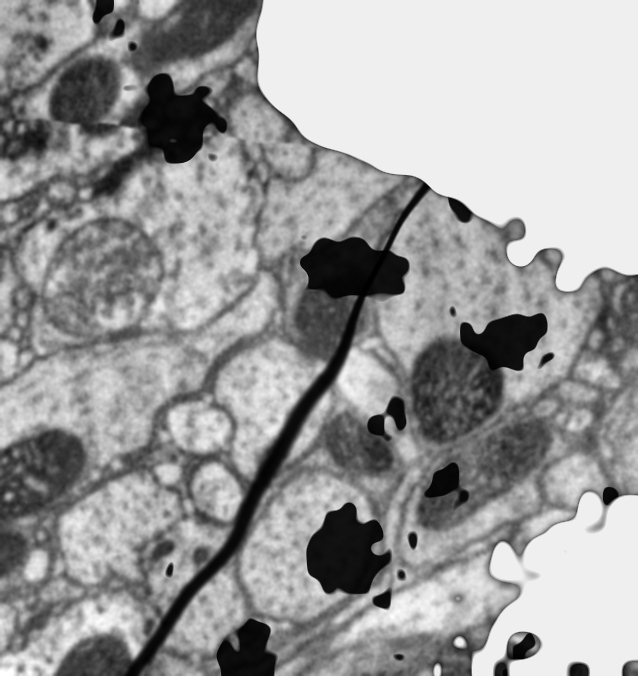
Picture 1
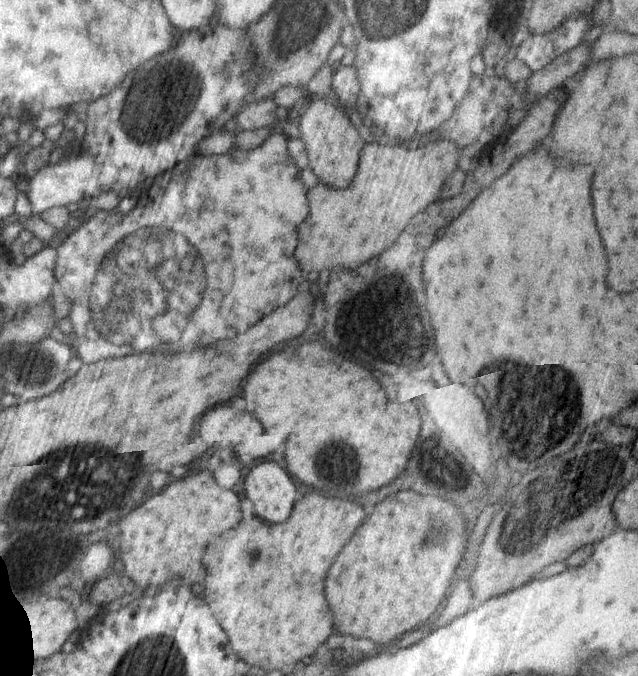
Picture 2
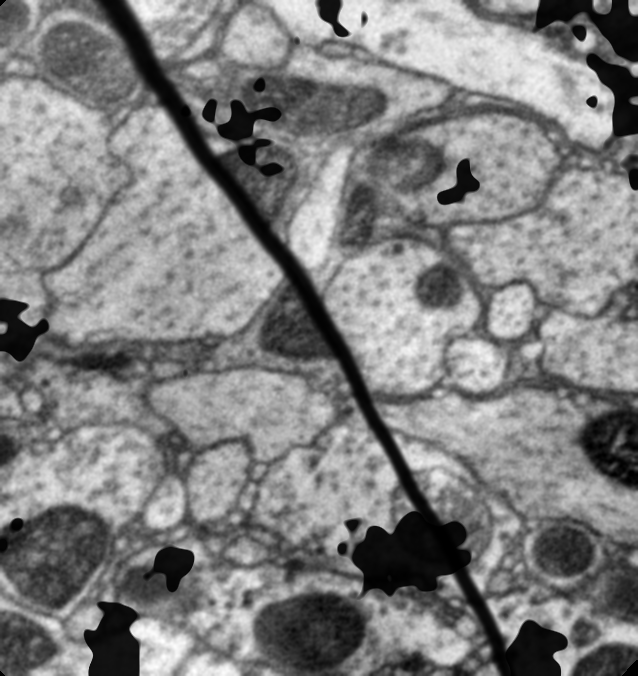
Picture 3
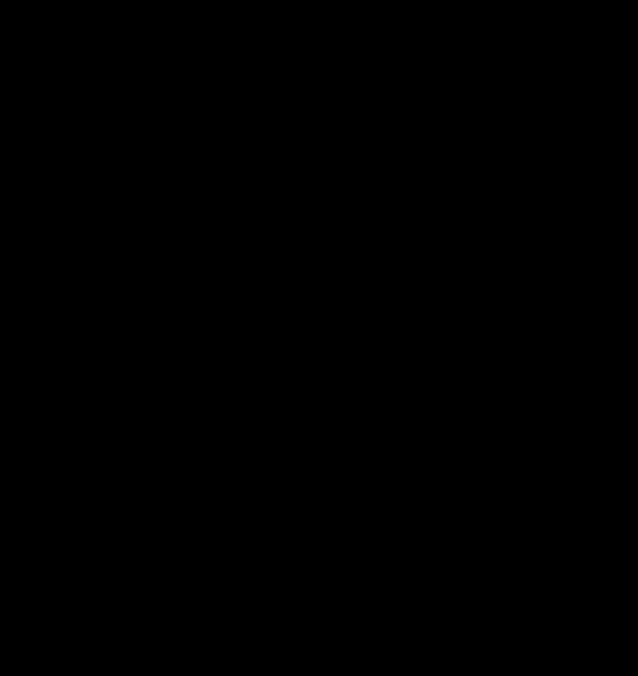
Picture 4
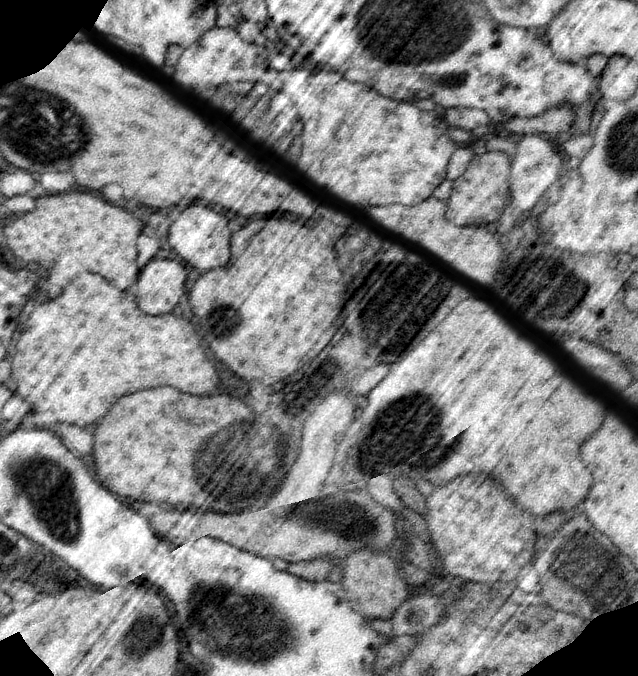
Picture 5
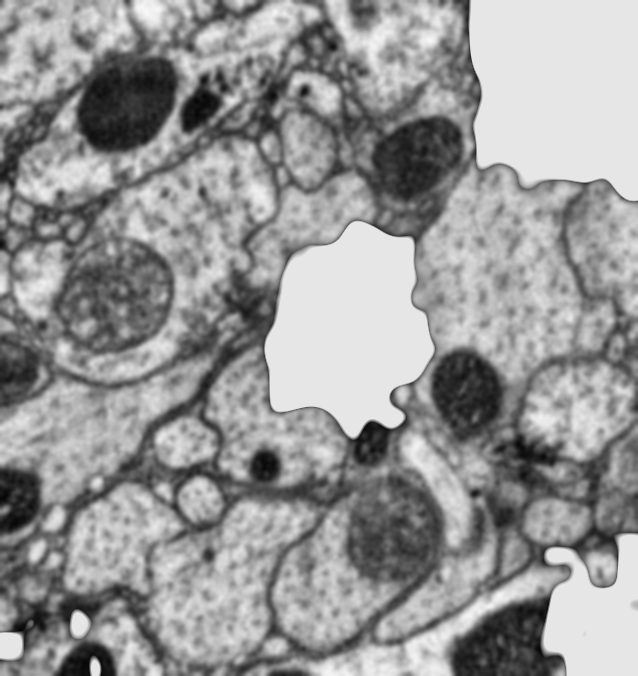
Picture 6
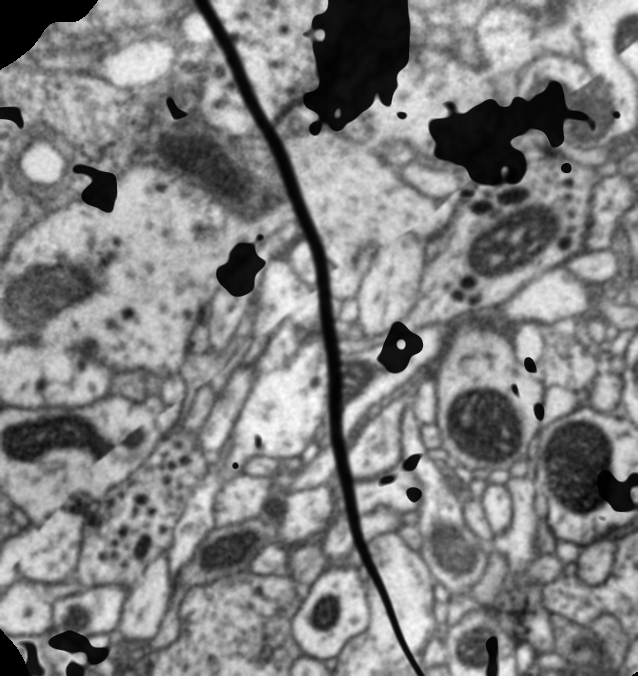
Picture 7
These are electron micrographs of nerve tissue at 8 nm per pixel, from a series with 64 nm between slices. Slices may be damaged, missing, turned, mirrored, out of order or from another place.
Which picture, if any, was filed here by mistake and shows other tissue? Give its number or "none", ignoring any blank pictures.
7

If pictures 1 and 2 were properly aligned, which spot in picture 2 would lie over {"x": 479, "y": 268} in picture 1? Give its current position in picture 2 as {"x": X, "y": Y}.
{"x": 534, "y": 293}

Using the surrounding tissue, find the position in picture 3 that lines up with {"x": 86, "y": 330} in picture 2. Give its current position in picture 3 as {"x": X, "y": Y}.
{"x": 498, "y": 544}

